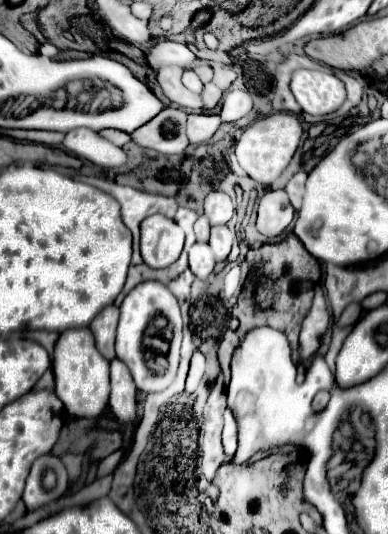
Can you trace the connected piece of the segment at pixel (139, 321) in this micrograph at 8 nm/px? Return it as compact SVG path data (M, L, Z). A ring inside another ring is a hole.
M154 279L142 281L140 285L136 285L136 287L124 297L124 301L122 301L122 305L120 305L120 323L118 323L118 335L116 335L116 355L118 355L118 359L122 359L122 361L128 365L128 369L130 369L130 373L132 373L134 383L136 383L138 389L150 393L150 391L160 391L160 389L164 389L164 387L170 385L170 381L174 379L174 373L176 373L176 369L178 369L180 341L182 341L182 315L180 315L178 299L172 295L172 291L170 291L162 281L154 281ZM158 313L166 315L170 327L174 329L174 345L172 345L170 351L168 351L168 361L170 361L170 365L168 365L168 369L166 369L164 373L154 373L154 371L150 371L150 369L146 367L144 357L142 357L142 337L144 337L144 329L148 327L150 319L152 319L154 315L158 315Z

